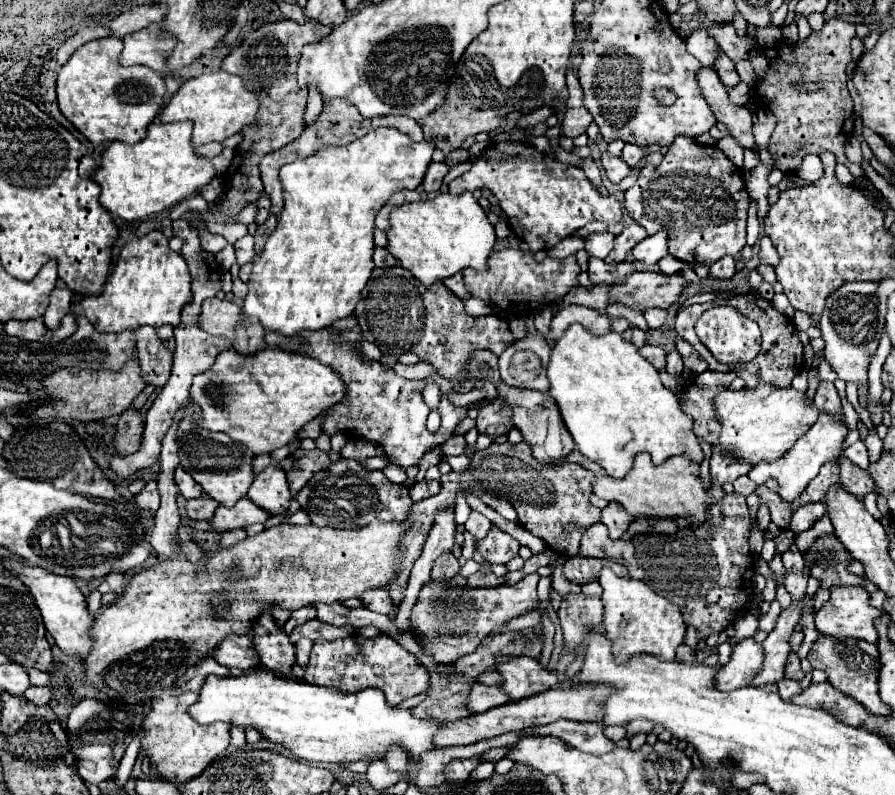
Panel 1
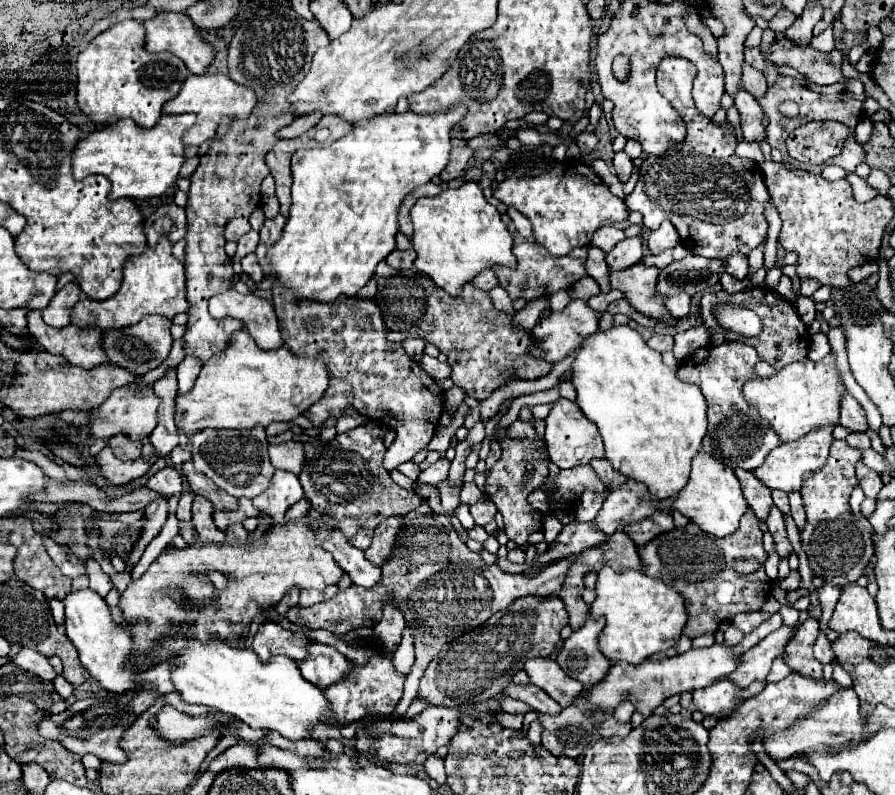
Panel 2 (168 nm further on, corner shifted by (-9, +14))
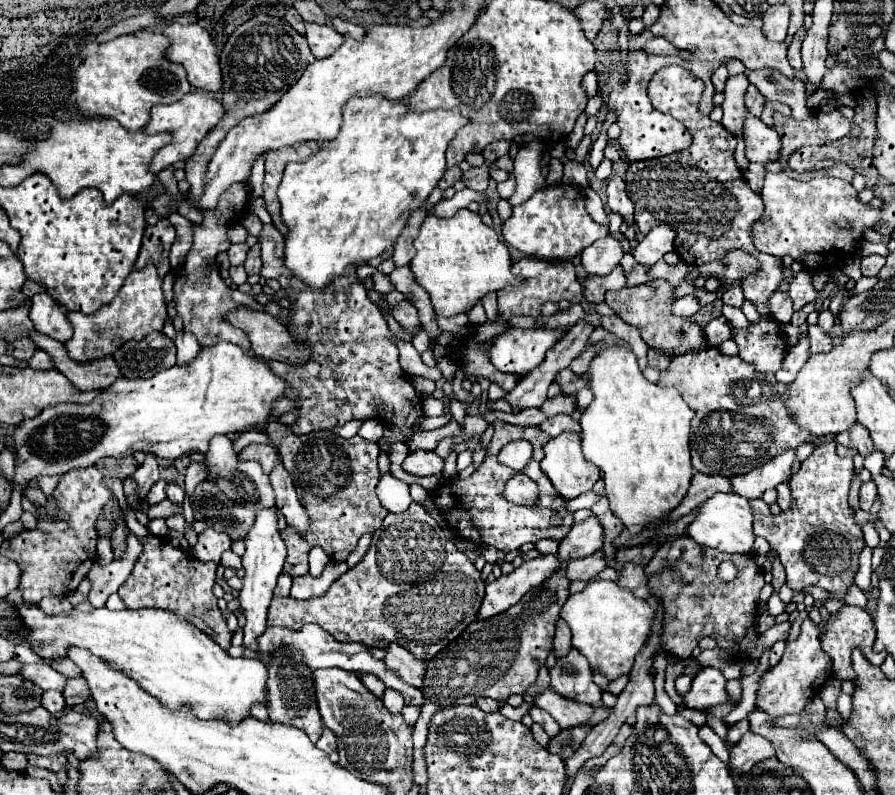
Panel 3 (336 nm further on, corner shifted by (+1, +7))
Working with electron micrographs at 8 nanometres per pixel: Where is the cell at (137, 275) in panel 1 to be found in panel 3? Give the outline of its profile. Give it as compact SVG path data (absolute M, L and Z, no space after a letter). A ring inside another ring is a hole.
M151 263L143 269L131 271L123 287L115 295L115 299L103 305L99 311L91 315L69 311L67 317L73 325L73 337L65 343L69 357L85 363L85 361L91 361L93 357L115 353L117 347L121 347L129 339L141 341L145 335L153 331L161 331L167 319L167 301L161 285L163 285L163 279L157 275L157 267Z

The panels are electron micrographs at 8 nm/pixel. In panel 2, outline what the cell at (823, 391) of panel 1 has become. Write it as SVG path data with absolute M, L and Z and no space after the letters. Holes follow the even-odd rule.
M845 394L841 400L841 418L839 420L841 420L839 424L851 432L867 432L869 430L865 410L851 394Z

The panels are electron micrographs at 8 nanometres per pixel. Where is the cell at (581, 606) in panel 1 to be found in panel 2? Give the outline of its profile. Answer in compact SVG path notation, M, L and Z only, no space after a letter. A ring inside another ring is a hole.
M587 616L583 628L573 632L565 644L563 650L557 656L557 664L567 672L571 678L583 682L585 686L593 686L607 674L609 670L609 660L599 652L597 648L597 638L603 630L603 618L595 620Z

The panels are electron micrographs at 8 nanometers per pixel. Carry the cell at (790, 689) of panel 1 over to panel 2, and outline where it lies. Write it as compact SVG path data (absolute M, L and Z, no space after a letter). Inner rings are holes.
M779 656L773 666L771 666L771 674L767 674L767 682L777 682L777 680L783 680L791 670L787 668L787 664L783 662L783 656Z

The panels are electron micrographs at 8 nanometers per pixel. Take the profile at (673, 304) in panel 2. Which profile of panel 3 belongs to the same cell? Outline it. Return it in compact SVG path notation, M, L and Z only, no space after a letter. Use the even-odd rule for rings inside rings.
M681 297L681 299L673 301L673 309L671 311L673 311L675 317L689 319L689 317L693 317L699 311L699 303L697 303L695 297Z

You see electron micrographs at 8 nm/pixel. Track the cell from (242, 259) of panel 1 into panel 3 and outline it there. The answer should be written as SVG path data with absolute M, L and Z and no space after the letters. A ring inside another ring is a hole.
M247 243L231 245L231 249L227 251L229 253L229 263L231 265L243 265L245 259L247 259L247 251L249 251L249 245Z

